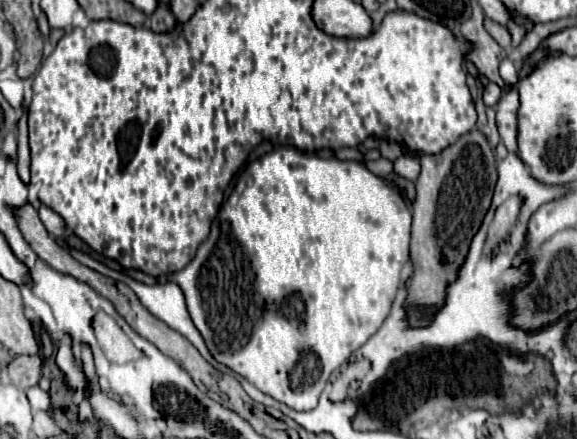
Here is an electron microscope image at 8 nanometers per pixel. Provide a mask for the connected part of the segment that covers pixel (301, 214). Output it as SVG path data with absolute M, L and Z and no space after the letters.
M281 146L281 148L277 148L277 150L273 150L273 152L267 152L265 156L261 156L261 158L257 158L257 160L253 160L253 162L249 162L243 170L241 170L241 176L239 176L239 180L237 180L237 184L235 184L235 188L233 188L233 192L231 192L231 196L227 198L227 202L225 202L225 206L219 210L219 214L217 214L217 224L219 224L219 236L213 236L213 230L211 230L211 236L199 246L199 250L197 250L197 254L195 254L195 258L193 258L193 262L189 264L189 266L185 266L181 272L177 272L175 274L175 282L179 284L179 288L183 290L183 294L185 294L185 300L187 300L187 308L189 308L189 314L191 314L191 320L193 320L193 324L197 326L197 330L201 332L201 336L203 336L203 340L205 340L205 344L207 344L207 348L209 348L209 352L213 354L213 358L217 360L217 362L221 362L221 364L225 364L227 368L231 368L233 372L237 372L237 374L241 374L245 380L249 380L253 386L257 386L261 392L265 392L265 394L269 394L269 396L273 396L275 400L279 400L279 402L283 402L283 404L287 404L289 408L293 408L293 410L311 410L313 406L317 406L317 400L319 400L319 394L321 394L321 390L323 390L323 386L325 386L325 382L329 380L329 376L331 376L331 372L333 370L337 370L359 346L363 346L377 330L379 330L379 326L383 324L383 320L387 318L387 314L389 314L389 310L391 310L391 304L393 304L393 298L395 298L395 294L397 294L397 290L399 290L399 284L401 284L401 270L403 270L403 264L409 260L409 236L411 236L411 210L409 210L409 206L405 204L405 200L403 200L403 196L401 196L401 192L391 184L391 182L387 182L385 178L379 178L379 176L375 176L373 172L369 172L367 168L365 168L365 164L361 164L361 162L349 162L349 160L335 160L335 158L319 158L319 156L309 156L309 154L305 154L305 152L299 152L299 150L295 150L295 148L287 148L287 146Z

